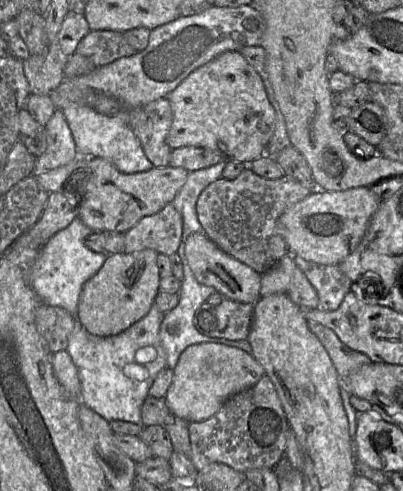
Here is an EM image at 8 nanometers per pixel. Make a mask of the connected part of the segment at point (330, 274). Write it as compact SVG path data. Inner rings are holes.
M293 256L295 264L304 273L318 295L317 309L336 310L345 294L350 291L350 279L337 265L321 265Z

